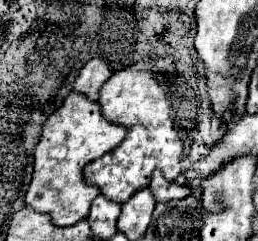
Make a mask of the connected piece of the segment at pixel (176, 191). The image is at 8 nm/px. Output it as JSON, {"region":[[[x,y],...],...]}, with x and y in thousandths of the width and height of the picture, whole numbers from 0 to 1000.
{"region":[[[601,718],[585,734],[578,784],[585,784],[609,842],[663,834],[663,826],[717,826],[725,809],[740,809],[740,776],[717,776],[717,768],[694,768],[694,759],[671,759],[671,751],[640,751],[640,743],[609,734]]]}

